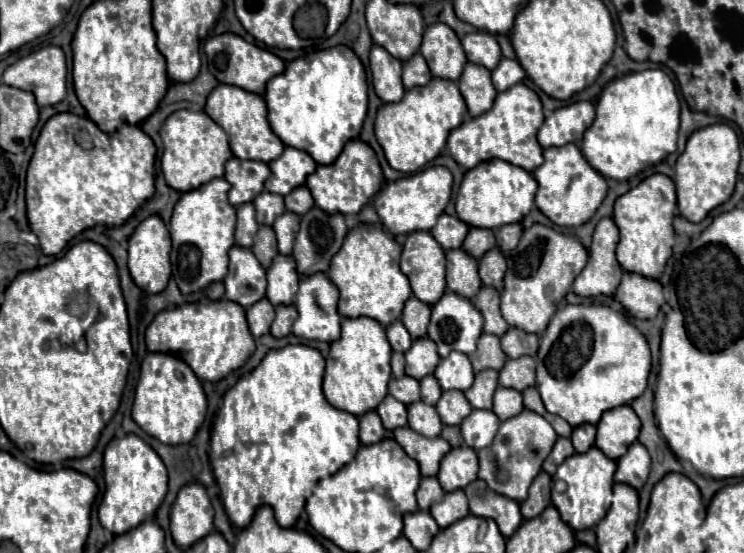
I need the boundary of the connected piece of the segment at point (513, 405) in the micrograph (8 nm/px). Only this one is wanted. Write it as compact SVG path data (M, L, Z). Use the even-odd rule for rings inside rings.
M498 386L496 394L494 394L494 408L496 416L504 422L516 414L520 414L524 410L522 406L522 394L518 390L512 390L512 388L504 388L504 386Z

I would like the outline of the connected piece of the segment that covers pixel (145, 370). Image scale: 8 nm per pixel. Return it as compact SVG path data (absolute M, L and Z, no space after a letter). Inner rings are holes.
M148 354L142 362L140 380L134 394L132 418L150 436L164 444L186 444L206 416L206 394L188 364L172 354Z

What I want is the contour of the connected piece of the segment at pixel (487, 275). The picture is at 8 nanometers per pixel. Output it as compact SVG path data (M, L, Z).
M500 248L488 250L478 262L482 284L488 284L500 292L504 286L504 272L506 272L506 258L502 256Z

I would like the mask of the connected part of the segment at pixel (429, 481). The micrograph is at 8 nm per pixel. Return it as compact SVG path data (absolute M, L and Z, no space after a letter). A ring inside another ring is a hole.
M434 476L430 478L422 478L420 482L420 488L416 492L416 498L418 498L418 508L422 512L428 512L428 508L436 502L436 500L442 500L444 498L444 490L442 486L438 484L438 480Z

